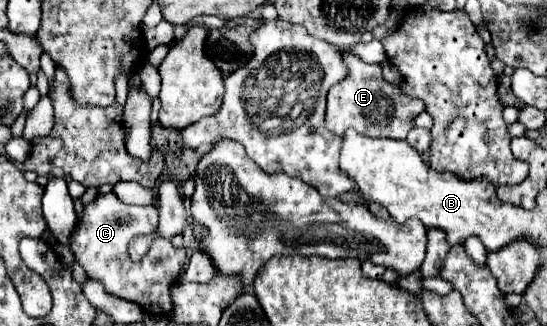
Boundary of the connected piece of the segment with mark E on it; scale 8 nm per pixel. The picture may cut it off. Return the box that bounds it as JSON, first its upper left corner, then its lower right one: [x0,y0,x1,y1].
[326,62,424,140]

